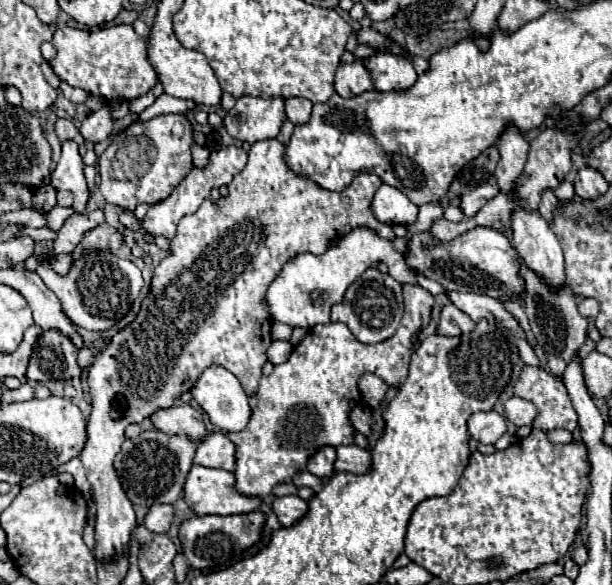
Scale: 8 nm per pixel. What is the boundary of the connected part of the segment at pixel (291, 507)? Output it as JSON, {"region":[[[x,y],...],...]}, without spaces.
{"region":[[[287,495],[287,497],[275,499],[273,511],[277,513],[283,527],[291,527],[309,511],[309,503],[299,495]]]}

